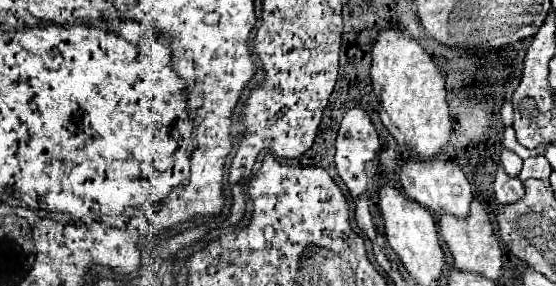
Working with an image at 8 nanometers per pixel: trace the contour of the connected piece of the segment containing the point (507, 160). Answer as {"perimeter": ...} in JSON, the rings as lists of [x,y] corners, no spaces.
{"perimeter":[[[502,150],[502,166],[504,166],[508,176],[516,178],[520,174],[520,170],[522,170],[522,160],[510,150]]]}

